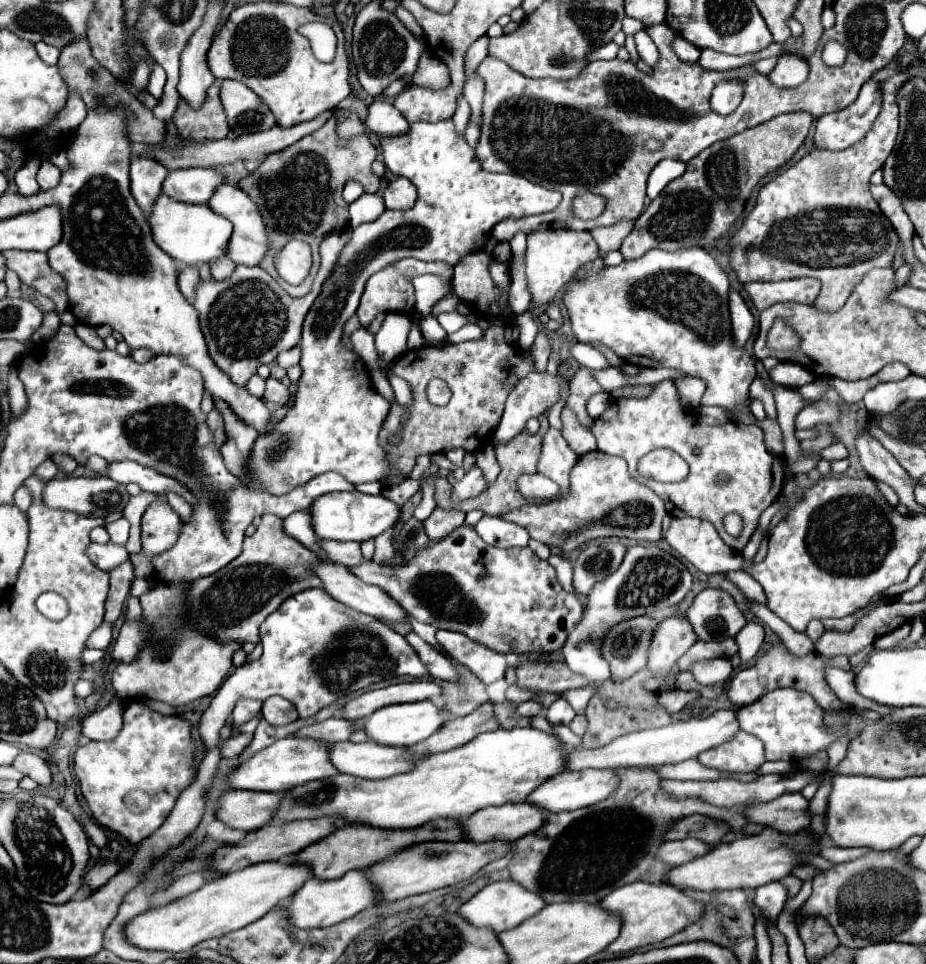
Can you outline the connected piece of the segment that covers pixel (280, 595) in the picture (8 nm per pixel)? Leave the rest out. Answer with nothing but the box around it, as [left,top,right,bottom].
[189,514,321,644]

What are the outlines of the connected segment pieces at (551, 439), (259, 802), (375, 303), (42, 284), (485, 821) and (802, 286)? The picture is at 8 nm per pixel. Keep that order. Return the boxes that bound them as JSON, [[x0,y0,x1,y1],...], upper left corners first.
[[537,428,577,500],[215,790,279,830],[357,260,453,326],[3,250,67,314],[465,802,547,842],[745,278,819,312]]

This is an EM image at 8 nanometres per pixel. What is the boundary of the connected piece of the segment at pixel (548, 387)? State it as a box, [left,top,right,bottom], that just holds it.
[493,372,559,444]

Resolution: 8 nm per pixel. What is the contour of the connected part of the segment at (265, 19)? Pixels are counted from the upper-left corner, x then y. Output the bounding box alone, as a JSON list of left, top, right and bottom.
[207,2,351,128]

